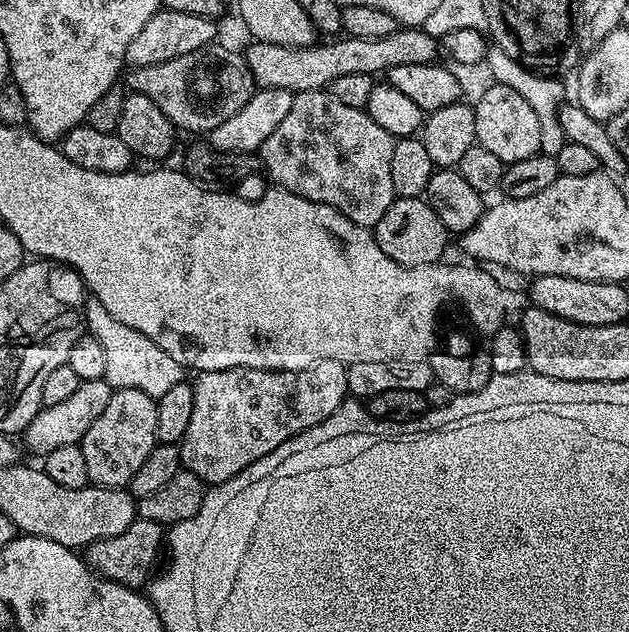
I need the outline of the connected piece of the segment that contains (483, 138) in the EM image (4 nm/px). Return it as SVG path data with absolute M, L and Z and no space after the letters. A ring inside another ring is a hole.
M493 82L491 86L474 103L474 133L477 144L490 149L490 153L495 153L498 161L505 165L541 154L542 125L538 125L538 113L534 113L534 109L530 109L530 104L526 102L526 97L522 97L522 93L514 93L510 85Z

